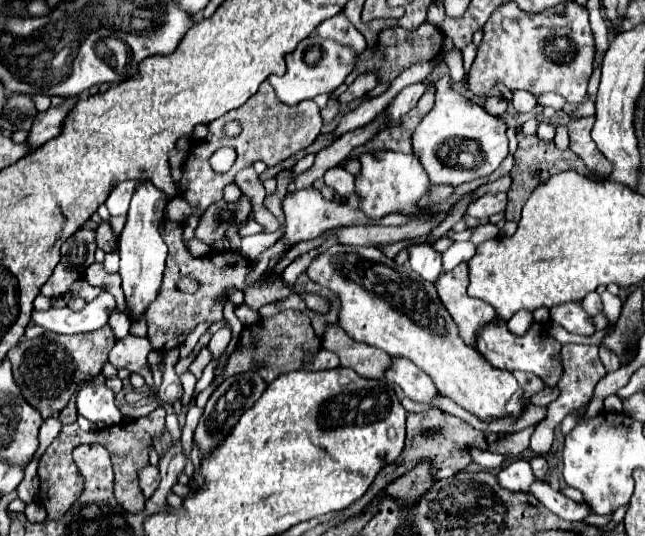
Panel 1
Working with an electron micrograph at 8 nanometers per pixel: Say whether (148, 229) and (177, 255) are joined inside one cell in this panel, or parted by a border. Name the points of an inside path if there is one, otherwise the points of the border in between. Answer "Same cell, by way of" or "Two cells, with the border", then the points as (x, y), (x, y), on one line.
Two cells, with the border (144, 318), (149, 306), (158, 297), (168, 257), (168, 246), (165, 244), (160, 233), (160, 225), (162, 225), (164, 220)

